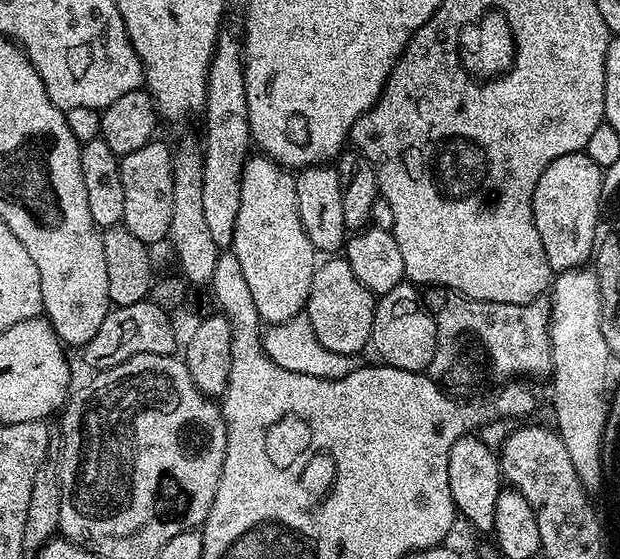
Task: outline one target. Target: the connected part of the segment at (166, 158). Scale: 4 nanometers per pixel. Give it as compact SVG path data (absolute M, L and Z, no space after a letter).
M159 141L136 149L120 159L120 177L124 181L124 217L122 223L147 245L167 238L172 225L172 169L174 157L171 148Z

